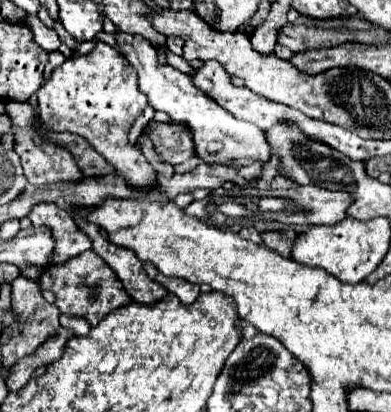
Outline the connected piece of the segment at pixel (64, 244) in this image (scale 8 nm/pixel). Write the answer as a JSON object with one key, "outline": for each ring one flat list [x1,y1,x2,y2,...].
{"outline":[[55,204,33,206,29,220,33,226,47,226,51,230,55,240,55,248,49,260,51,264,65,264,67,260,93,248,93,242,83,230,79,230,71,214,67,214]]}

